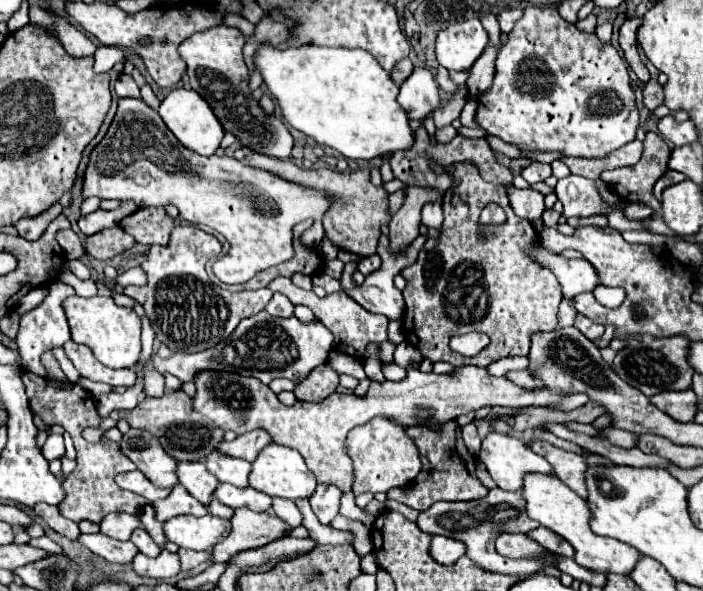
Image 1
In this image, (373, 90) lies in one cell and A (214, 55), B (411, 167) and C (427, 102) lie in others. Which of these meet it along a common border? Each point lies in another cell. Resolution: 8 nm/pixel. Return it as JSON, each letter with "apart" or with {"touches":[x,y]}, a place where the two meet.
{"A":{"touches":[283,119]},"B":{"touches":[407,149]},"C":{"touches":[401,105]}}

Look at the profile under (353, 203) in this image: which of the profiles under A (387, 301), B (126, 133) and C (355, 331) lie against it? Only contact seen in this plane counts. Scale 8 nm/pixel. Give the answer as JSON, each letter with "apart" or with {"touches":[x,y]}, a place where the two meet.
{"A":{"touches":[377,243]},"B":{"touches":[294,182]},"C":"apart"}

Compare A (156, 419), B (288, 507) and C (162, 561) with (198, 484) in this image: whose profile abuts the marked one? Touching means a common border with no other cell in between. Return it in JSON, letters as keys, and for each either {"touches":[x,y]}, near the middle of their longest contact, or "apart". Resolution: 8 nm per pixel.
{"A":{"touches":[190,461]},"B":"apart","C":"apart"}

